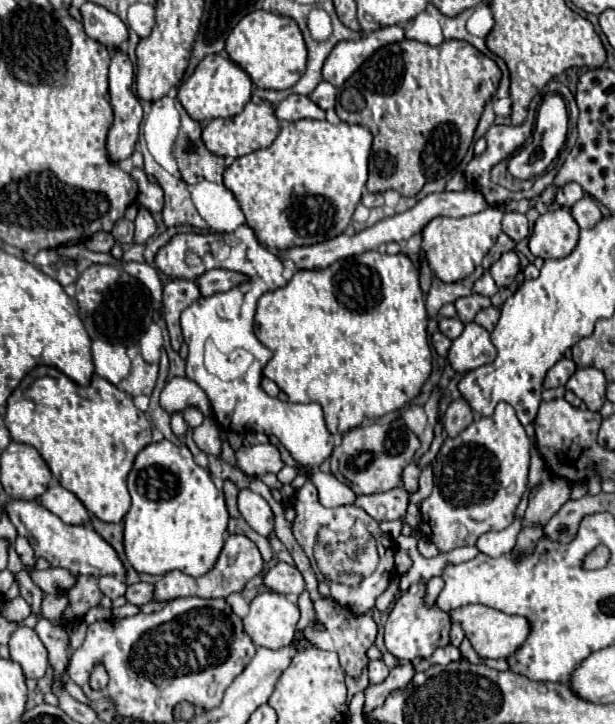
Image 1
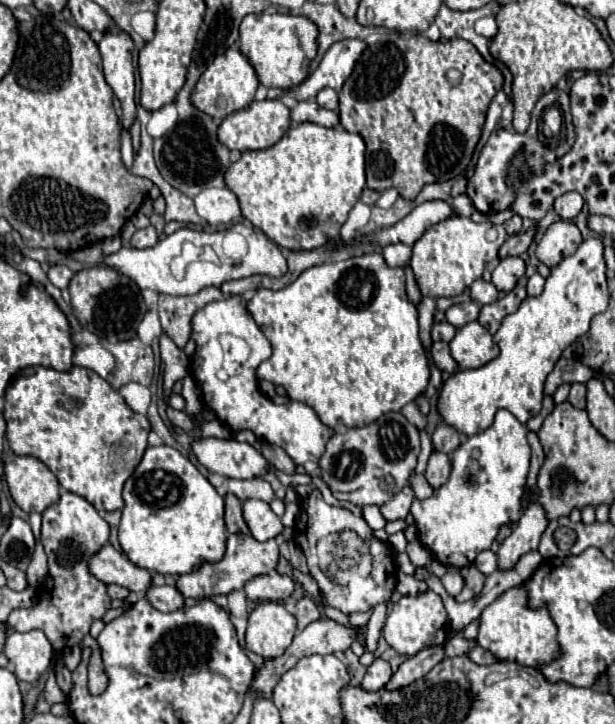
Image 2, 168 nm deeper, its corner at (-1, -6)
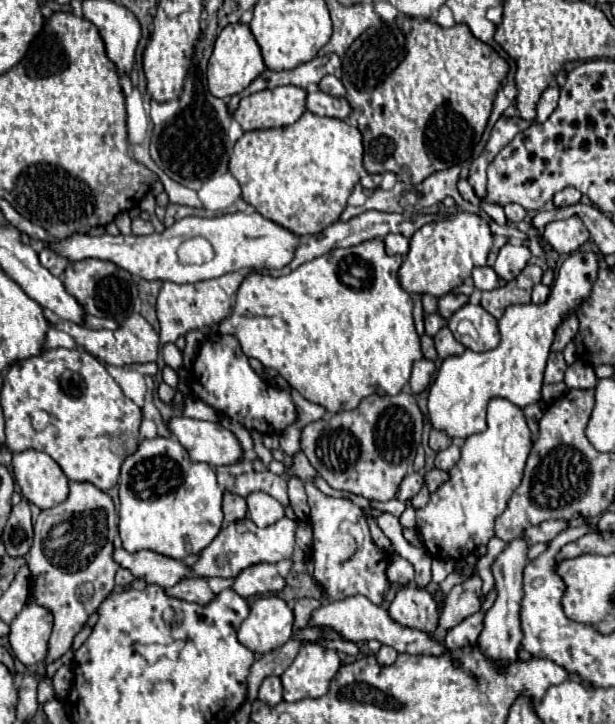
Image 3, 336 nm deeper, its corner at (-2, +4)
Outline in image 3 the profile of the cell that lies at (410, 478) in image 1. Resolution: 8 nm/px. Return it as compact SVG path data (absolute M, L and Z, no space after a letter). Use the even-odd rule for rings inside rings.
M432 468L432 470L424 470L424 482L426 482L426 486L428 486L428 490L430 492L434 492L444 480L448 480L448 474L444 472L444 470L438 470L438 468Z

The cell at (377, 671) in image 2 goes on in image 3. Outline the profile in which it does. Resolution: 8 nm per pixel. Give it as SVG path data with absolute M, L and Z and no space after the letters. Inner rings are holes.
M382 646L382 648L378 650L378 654L376 654L376 662L382 664L382 666L390 666L390 664L394 664L396 656L398 656L398 652L396 652L394 648L390 648L390 646Z

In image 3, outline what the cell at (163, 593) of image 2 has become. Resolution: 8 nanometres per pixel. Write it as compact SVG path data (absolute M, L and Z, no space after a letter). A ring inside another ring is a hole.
M182 578L178 584L166 588L168 596L174 596L178 600L186 600L186 602L198 602L198 604L206 604L214 598L214 592L208 588L204 578Z

